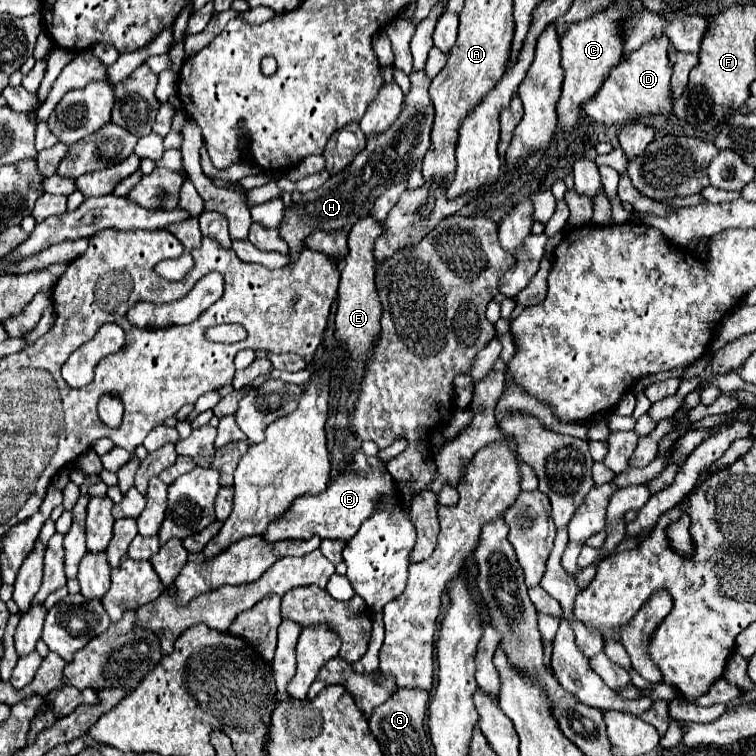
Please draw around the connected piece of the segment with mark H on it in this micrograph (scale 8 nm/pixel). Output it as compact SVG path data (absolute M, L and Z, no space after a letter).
M424 71L410 75L412 89L404 99L404 109L394 125L378 137L368 137L366 149L356 155L356 159L338 175L332 175L320 189L304 193L302 199L286 209L284 223L280 227L280 237L290 245L290 263L286 267L294 267L300 251L304 249L304 239L312 235L312 231L340 231L352 227L368 215L372 203L392 185L408 179L410 171L416 163L426 155L430 147L430 129L434 121L434 107L428 95L430 79Z

